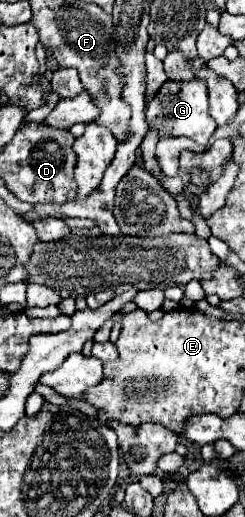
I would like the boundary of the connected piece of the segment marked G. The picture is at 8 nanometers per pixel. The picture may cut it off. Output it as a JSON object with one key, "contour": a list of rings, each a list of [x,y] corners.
{"contour":[[[167,80],[155,98],[149,100],[147,108],[147,124],[151,130],[157,130],[161,138],[165,136],[185,136],[195,140],[199,146],[207,146],[211,140],[217,124],[209,116],[209,92],[205,88],[205,80],[191,80],[191,82],[173,82]]]}

